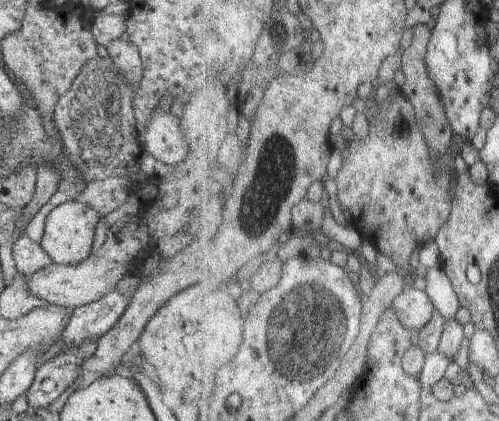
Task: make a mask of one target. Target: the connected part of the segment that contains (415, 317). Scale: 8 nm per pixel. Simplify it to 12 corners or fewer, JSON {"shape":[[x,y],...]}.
{"shape":[[408,286],[392,309],[407,328],[431,322],[437,306],[427,290]]}

